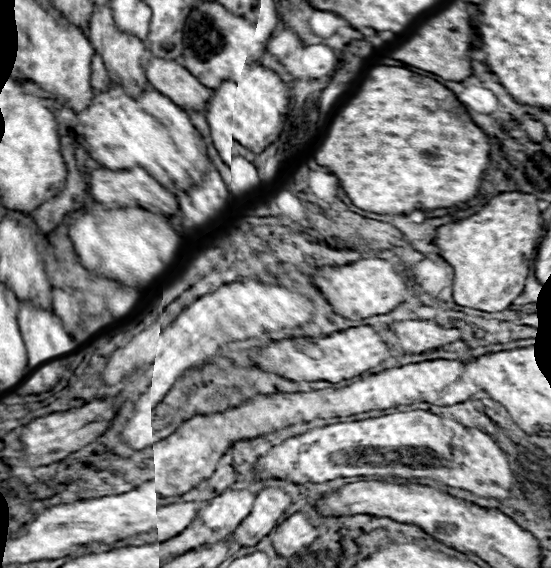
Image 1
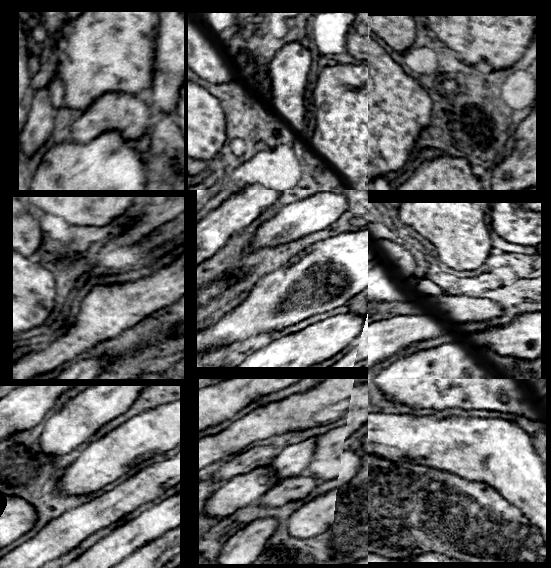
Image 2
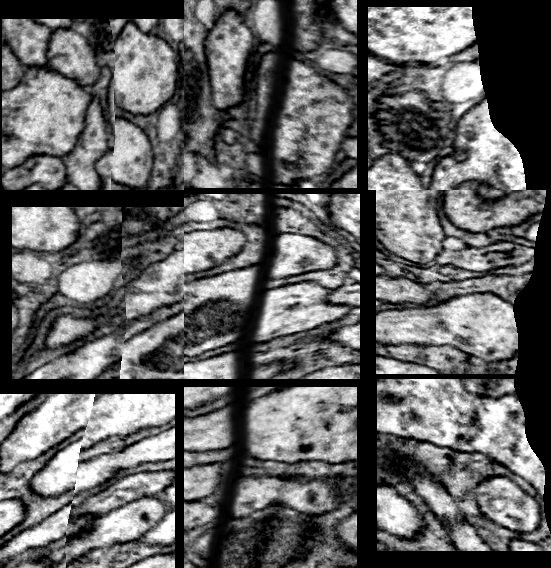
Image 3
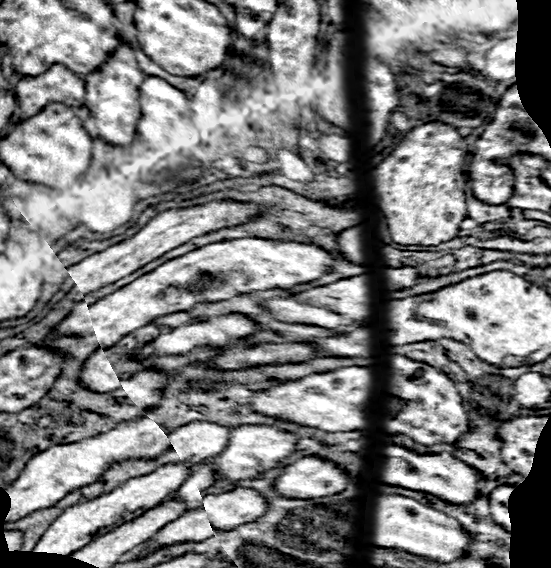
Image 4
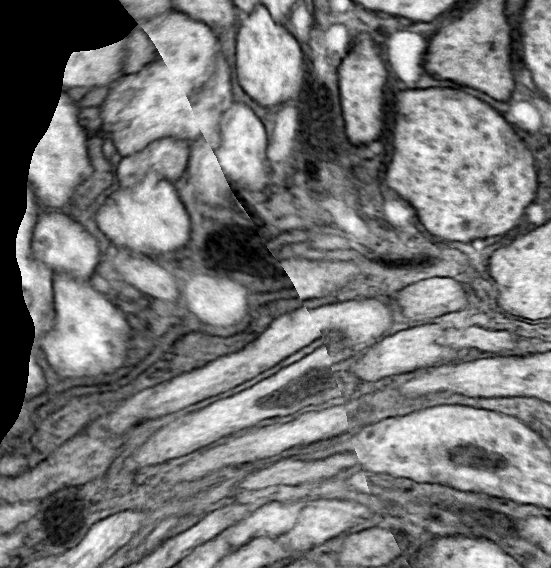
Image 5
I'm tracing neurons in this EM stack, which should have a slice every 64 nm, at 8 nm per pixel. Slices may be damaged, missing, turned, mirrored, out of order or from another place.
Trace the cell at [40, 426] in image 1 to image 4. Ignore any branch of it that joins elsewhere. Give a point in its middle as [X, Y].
[24, 375]

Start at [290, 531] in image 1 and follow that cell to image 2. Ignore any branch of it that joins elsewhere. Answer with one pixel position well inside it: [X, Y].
[487, 450]

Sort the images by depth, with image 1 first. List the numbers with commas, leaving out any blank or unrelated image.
1, 4, 5, 3, 2

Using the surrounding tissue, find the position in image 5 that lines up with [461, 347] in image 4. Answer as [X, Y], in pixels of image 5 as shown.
[543, 405]

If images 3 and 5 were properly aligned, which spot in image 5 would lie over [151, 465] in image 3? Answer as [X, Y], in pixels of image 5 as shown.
[245, 495]

